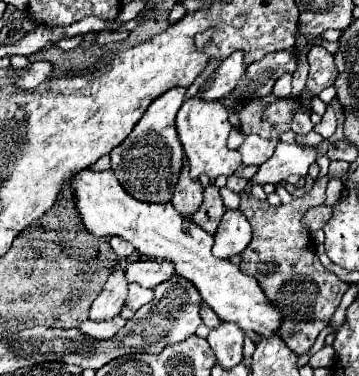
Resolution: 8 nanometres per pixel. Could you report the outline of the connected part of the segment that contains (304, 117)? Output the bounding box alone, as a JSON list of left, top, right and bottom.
[292,111,314,137]

